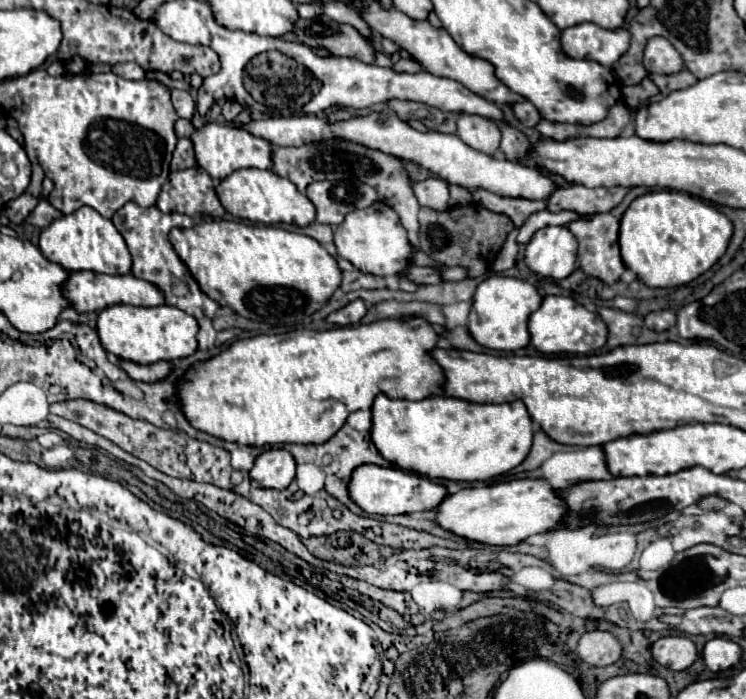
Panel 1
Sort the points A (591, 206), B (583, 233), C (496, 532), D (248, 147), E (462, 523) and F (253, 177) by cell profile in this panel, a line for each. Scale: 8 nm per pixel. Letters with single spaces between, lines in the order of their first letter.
A
B
C E
D
F

